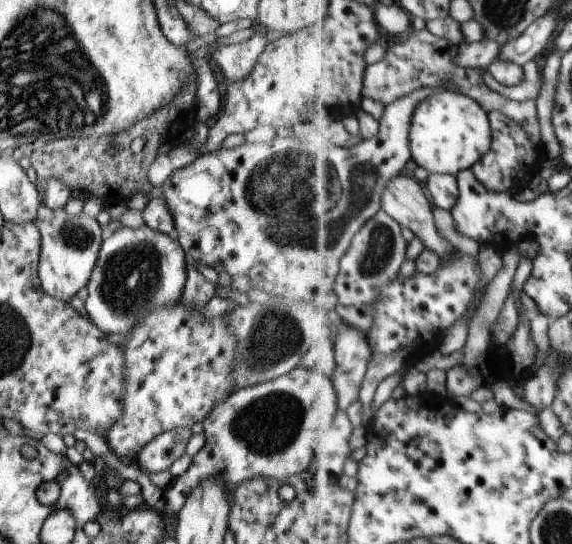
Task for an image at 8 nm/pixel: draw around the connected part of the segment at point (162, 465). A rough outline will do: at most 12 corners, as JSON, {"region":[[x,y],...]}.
{"region":[[191,429],[166,431],[138,455],[142,472],[161,472],[186,452]]}

